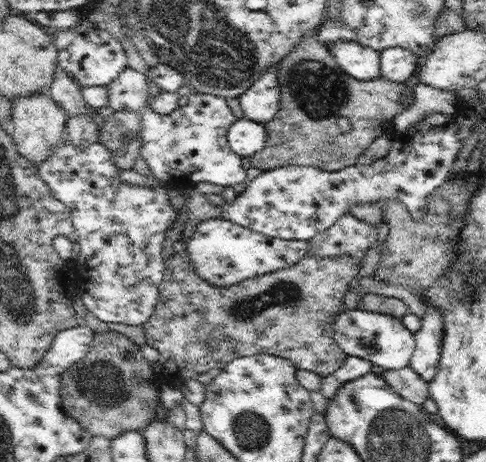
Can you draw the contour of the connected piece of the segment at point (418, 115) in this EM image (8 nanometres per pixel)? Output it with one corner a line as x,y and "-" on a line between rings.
422,82
416,84
413,94
415,100
413,105
403,109
401,114
394,116
394,127
403,132
406,128
417,124
426,114
442,112
452,115
455,112
456,104
459,104
457,95
450,90
441,90
427,86

